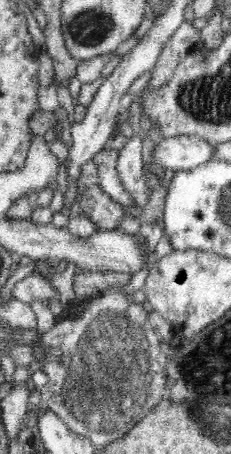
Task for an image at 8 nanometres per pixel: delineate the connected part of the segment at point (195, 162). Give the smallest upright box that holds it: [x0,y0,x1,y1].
[153,136,215,172]

